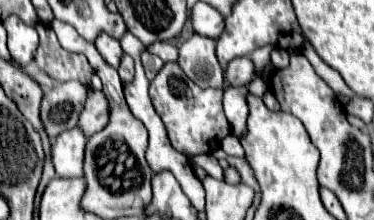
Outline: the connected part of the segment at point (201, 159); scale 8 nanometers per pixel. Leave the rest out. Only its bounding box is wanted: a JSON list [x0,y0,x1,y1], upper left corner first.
[189,154,223,180]

